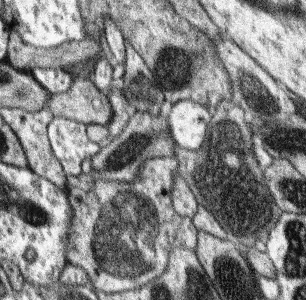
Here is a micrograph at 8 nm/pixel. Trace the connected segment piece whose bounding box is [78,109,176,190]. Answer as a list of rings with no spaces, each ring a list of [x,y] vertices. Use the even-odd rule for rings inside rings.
[[[166,109],[159,113],[140,112],[133,110],[130,121],[127,126],[114,139],[102,144],[102,149],[92,157],[91,170],[88,173],[80,173],[78,180],[82,182],[84,190],[92,190],[94,188],[94,174],[98,174],[98,178],[106,178],[106,180],[116,180],[118,182],[131,181],[140,170],[146,159],[158,157],[172,157],[176,154],[176,140],[171,138],[171,134],[167,132],[168,112]]]

